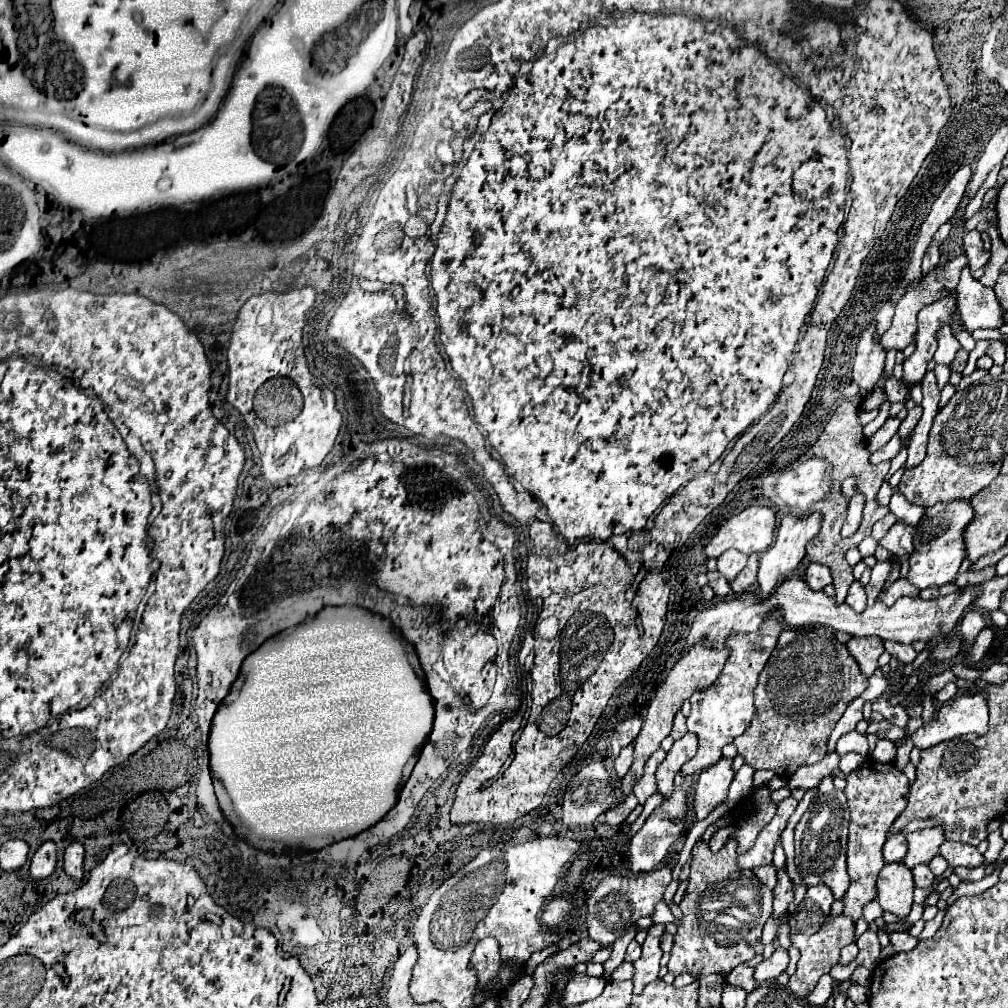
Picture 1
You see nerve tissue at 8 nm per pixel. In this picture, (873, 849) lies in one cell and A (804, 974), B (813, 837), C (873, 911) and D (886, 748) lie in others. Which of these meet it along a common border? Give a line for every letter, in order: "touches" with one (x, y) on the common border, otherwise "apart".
A: touches (849, 917)
B: touches (847, 844)
C: touches (864, 905)
D: touches (882, 762)

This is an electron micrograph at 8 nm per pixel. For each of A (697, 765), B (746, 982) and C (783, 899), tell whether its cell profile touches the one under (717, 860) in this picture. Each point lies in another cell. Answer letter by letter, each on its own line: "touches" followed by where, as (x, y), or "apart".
A: apart
B: touches (734, 967)
C: touches (772, 903)

